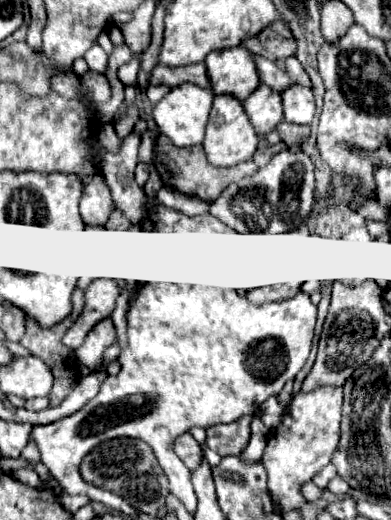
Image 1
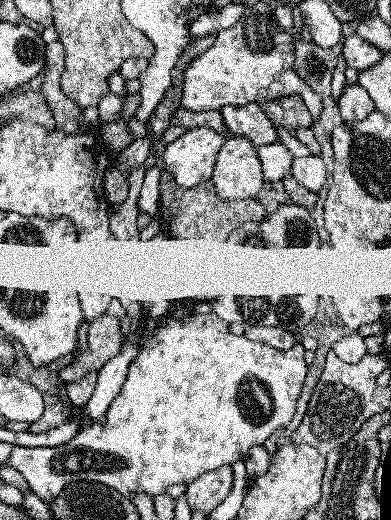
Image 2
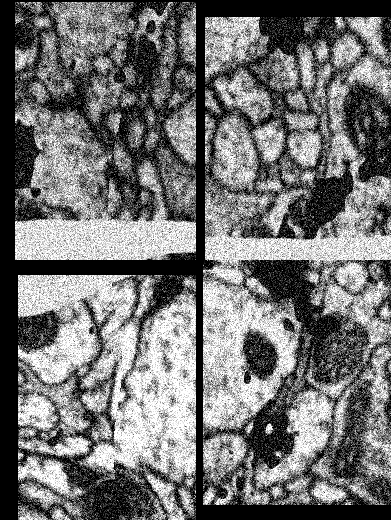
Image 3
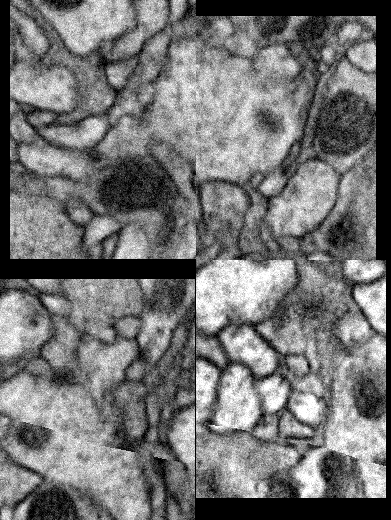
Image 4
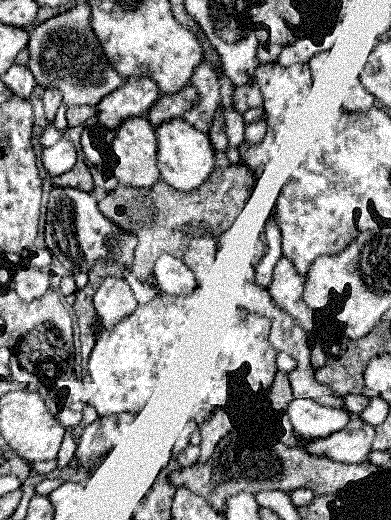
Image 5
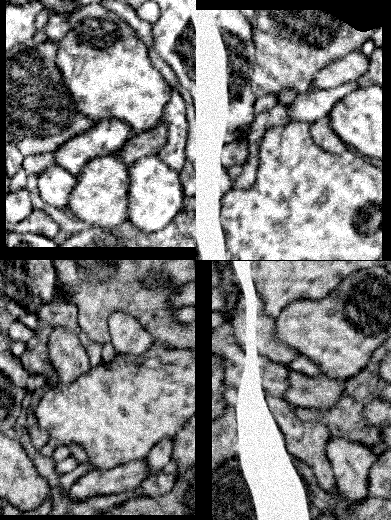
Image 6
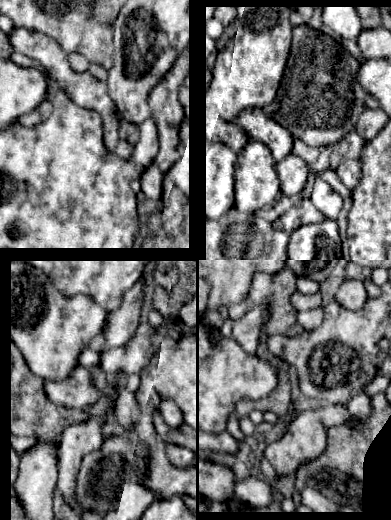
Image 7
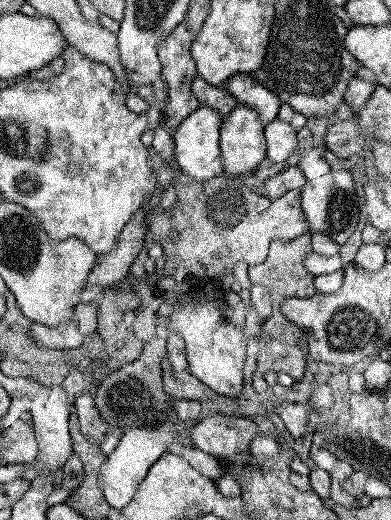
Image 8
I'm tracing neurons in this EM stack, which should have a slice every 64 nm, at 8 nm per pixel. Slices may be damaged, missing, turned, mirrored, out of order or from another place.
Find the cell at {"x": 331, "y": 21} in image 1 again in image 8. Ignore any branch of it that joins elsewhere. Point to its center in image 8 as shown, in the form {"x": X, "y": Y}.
{"x": 359, "y": 93}

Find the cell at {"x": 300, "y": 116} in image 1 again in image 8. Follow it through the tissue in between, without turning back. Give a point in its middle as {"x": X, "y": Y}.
{"x": 316, "y": 166}

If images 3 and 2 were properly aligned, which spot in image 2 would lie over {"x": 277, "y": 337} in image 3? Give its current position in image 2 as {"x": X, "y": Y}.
{"x": 273, "y": 387}

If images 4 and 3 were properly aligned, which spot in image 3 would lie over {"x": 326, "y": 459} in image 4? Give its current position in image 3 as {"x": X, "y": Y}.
{"x": 298, "y": 204}

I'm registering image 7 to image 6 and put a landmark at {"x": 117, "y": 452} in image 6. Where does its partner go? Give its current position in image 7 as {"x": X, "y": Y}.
{"x": 207, "y": 415}

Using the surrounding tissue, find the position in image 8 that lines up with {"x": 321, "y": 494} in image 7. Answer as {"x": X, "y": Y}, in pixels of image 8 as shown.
{"x": 337, "y": 458}

